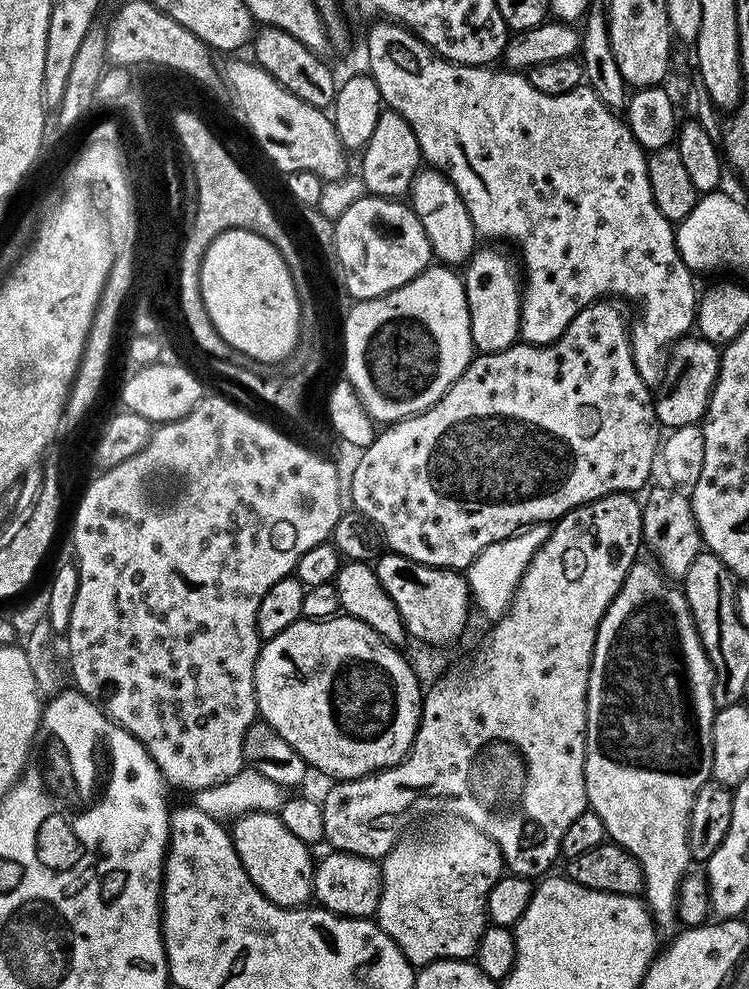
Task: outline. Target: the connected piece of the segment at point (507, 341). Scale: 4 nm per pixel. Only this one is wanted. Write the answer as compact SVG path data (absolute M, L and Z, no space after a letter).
M480 246L462 268L462 279L472 319L472 343L477 353L501 352L517 343L520 334L522 292L514 292L508 270L502 262L505 253L494 254L494 246Z

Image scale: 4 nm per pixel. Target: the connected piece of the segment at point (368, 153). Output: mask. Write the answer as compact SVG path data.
M389 107L381 111L374 134L370 134L370 142L366 142L359 156L360 180L368 187L365 189L373 196L385 196L387 200L407 197L417 172L422 168L418 138L410 122Z

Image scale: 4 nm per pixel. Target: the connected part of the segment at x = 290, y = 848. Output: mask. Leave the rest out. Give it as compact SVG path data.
M275 811L248 812L238 817L236 825L231 825L230 835L246 874L270 902L283 908L299 908L313 899L312 879L316 877L316 869L308 853L309 845L292 834Z

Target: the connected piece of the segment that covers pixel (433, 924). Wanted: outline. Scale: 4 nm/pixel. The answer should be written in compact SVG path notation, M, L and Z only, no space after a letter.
M436 814L431 818L425 818L415 825L411 830L403 833L399 840L388 855L382 860L380 870L380 904L374 913L375 923L380 925L380 929L389 936L398 946L398 950L402 950L402 954L413 966L423 966L432 964L436 960L468 960L475 957L476 947L480 944L480 936L484 933L488 919L488 895L490 890L500 881L501 876L505 875L504 859L498 850L498 846L486 834L482 834L482 830L478 830L478 826L474 826L470 822L466 822L457 816L447 814Z

